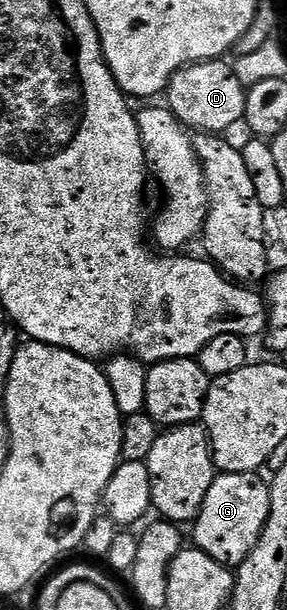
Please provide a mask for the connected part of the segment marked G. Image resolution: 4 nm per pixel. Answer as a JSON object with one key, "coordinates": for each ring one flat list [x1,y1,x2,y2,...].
{"coordinates":[[252,471,215,474,212,489,208,489,202,509,196,516,197,522,202,522,202,536,197,546,213,555,219,563,237,564,240,559,238,551,248,553,260,537,270,512,270,483,262,477]]}

